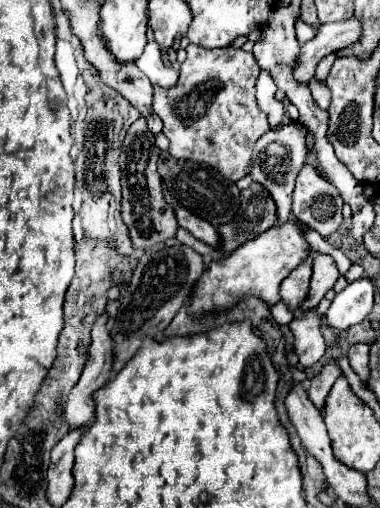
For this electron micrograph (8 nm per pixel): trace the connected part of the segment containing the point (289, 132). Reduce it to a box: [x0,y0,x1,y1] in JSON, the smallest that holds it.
[250,120,308,224]

